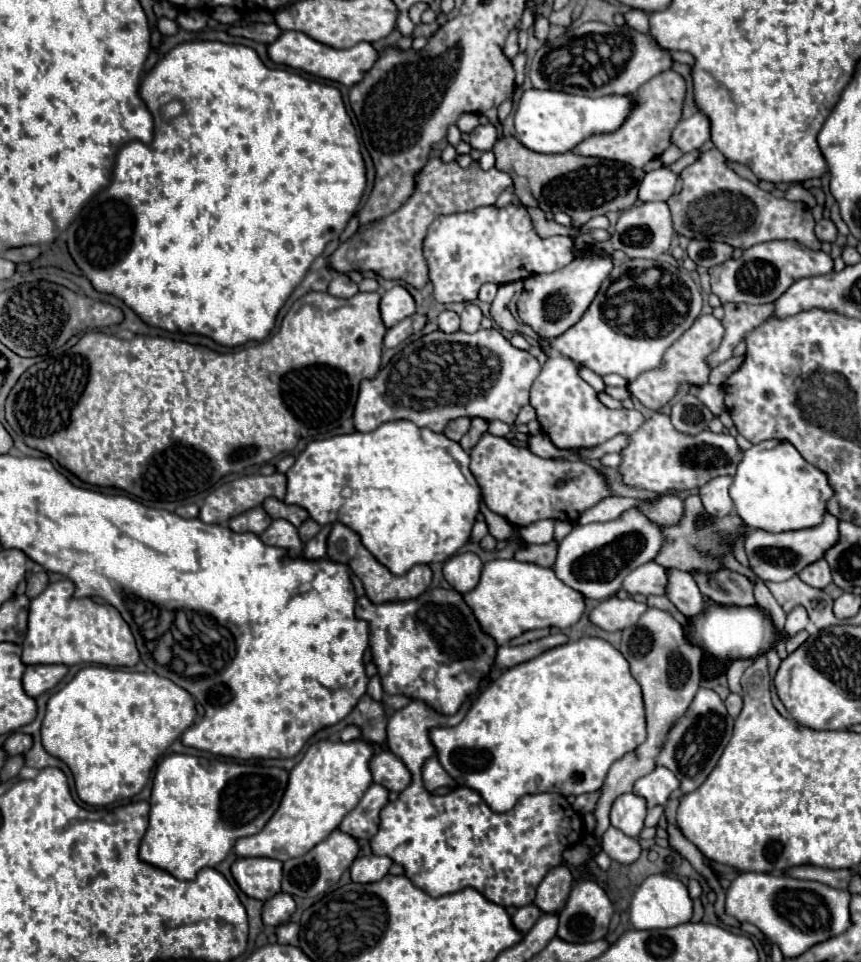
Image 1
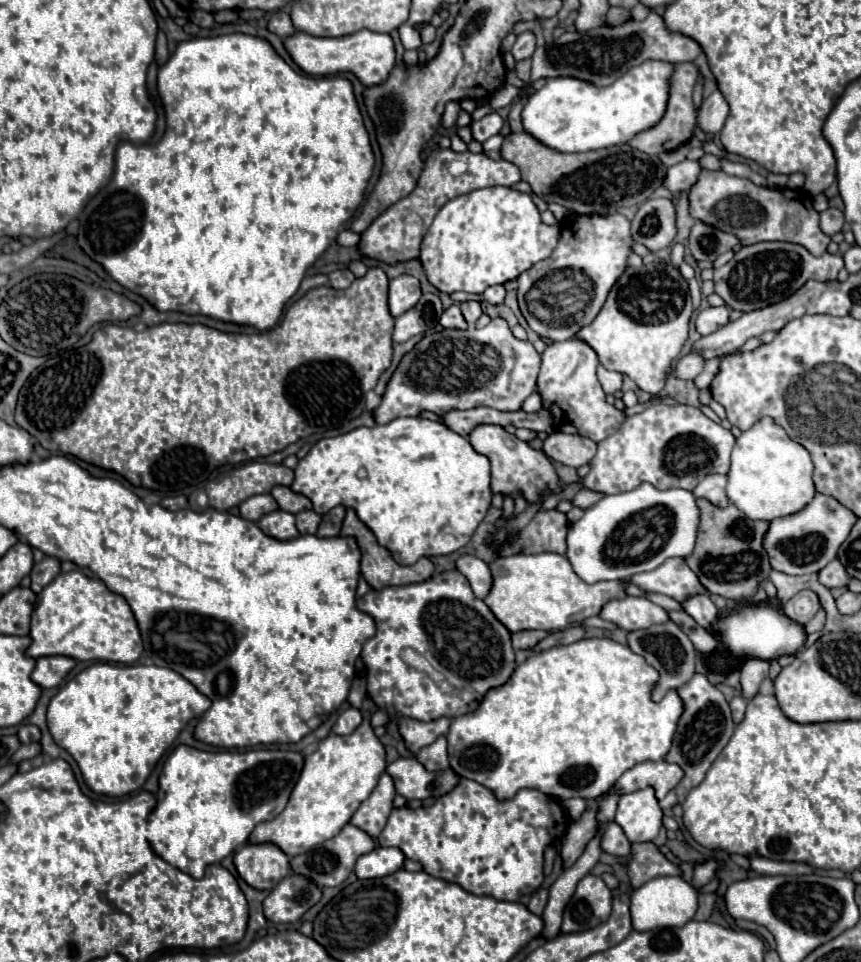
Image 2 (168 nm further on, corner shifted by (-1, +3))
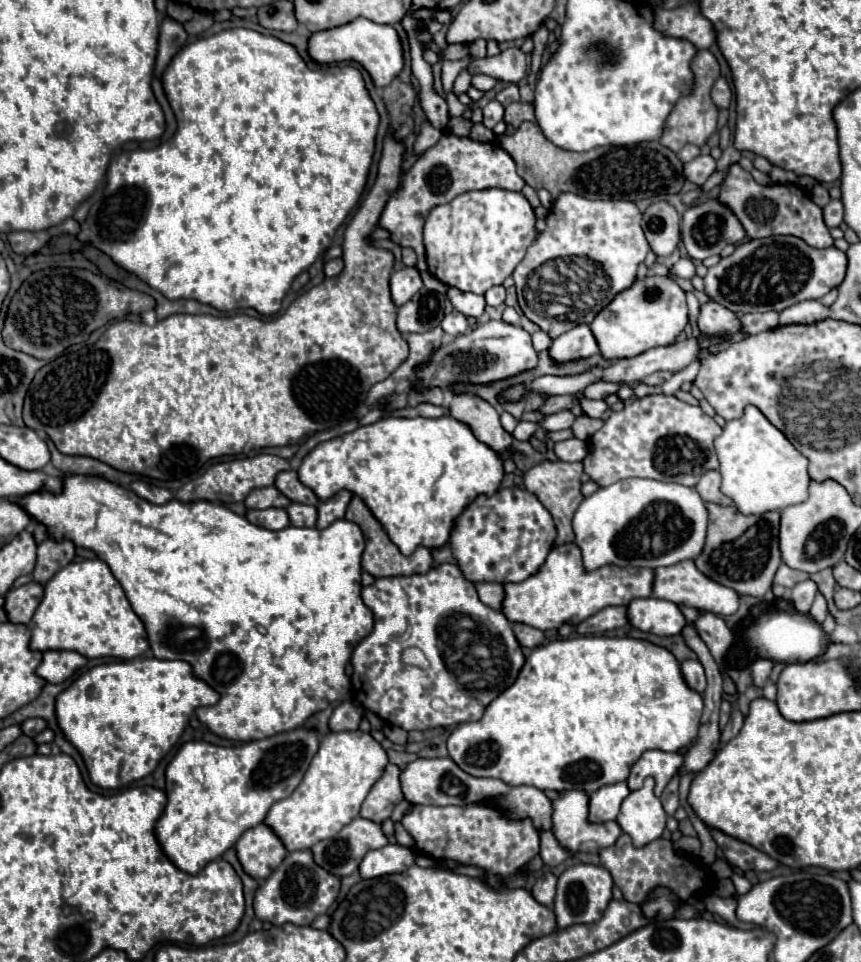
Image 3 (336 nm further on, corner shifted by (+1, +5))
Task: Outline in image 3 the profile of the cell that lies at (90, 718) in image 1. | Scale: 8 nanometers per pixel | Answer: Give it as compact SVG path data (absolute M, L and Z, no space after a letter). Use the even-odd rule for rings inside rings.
M138 658L128 662L100 664L82 672L64 692L56 698L56 720L64 738L80 752L92 784L104 790L126 788L128 784L154 772L158 762L178 742L188 718L198 706L214 706L218 694L192 674L190 664L182 660Z

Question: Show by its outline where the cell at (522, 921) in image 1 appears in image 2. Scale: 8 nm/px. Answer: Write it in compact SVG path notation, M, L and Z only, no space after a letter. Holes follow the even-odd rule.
M538 888L534 894L532 894L532 898L530 898L530 902L528 902L528 910L532 912L532 914L542 914L542 910L544 910L544 906L546 906L546 902L548 902L548 890L546 888Z

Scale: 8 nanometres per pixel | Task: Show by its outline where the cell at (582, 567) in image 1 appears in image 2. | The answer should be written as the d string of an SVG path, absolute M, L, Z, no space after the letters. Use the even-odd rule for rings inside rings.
M644 482L628 492L602 496L568 530L568 560L586 582L628 580L634 574L658 568L664 560L694 552L700 510L692 492L682 488L658 490Z

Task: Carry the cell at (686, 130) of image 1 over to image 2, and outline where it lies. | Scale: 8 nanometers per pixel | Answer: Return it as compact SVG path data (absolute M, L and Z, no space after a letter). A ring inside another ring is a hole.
M714 90L702 102L702 108L698 112L698 126L704 132L718 134L722 130L724 122L726 122L726 116L728 116L728 102L726 102L726 98L722 96L720 90Z

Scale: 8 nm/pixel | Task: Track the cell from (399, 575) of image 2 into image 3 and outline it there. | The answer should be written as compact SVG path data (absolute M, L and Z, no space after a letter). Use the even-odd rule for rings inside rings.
M352 498L350 506L346 510L344 516L348 522L356 522L362 528L362 534L366 538L366 550L362 554L362 570L366 570L368 574L372 574L374 578L384 578L384 576L410 576L410 574L426 574L432 568L432 554L428 548L416 548L416 552L412 556L404 556L400 554L400 550L390 542L390 538L386 536L384 528L380 526L380 522L374 518L374 514L366 508L366 504L360 498Z

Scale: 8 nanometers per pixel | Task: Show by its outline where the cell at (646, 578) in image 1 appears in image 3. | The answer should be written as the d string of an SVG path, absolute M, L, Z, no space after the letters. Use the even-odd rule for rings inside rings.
M692 560L678 562L674 566L664 566L654 570L654 584L652 584L652 596L654 598L664 598L674 604L684 604L700 610L710 610L718 616L730 616L738 610L738 594L710 578L706 578Z

